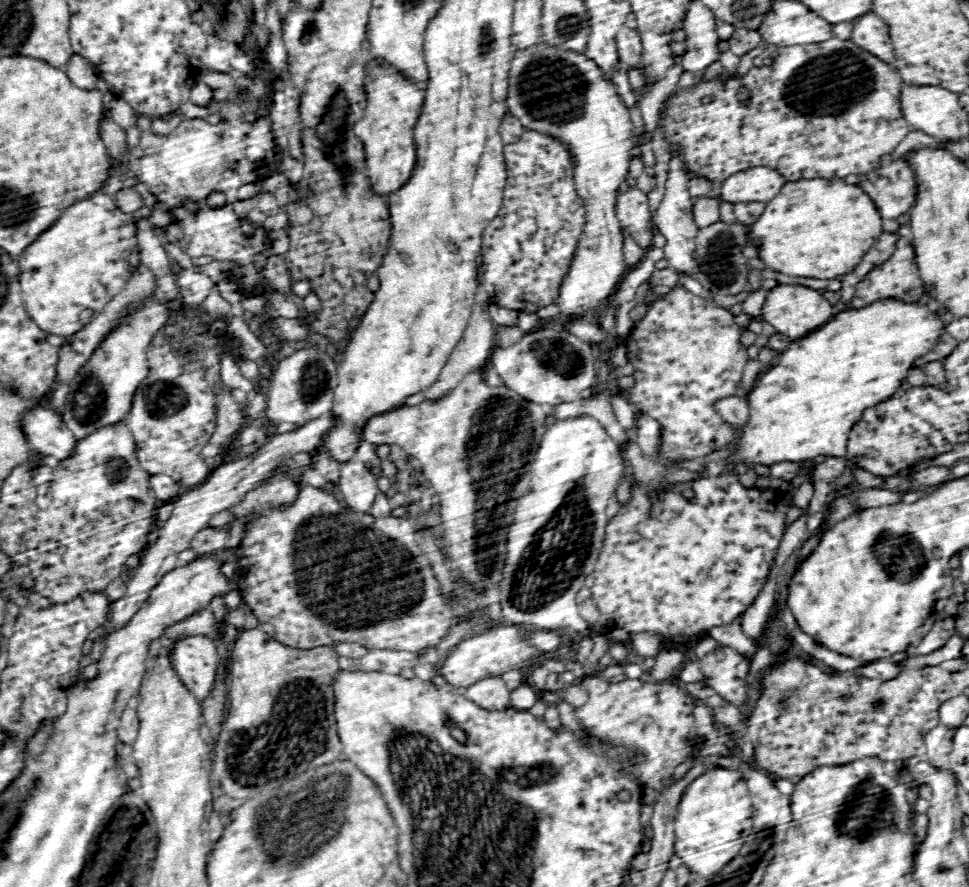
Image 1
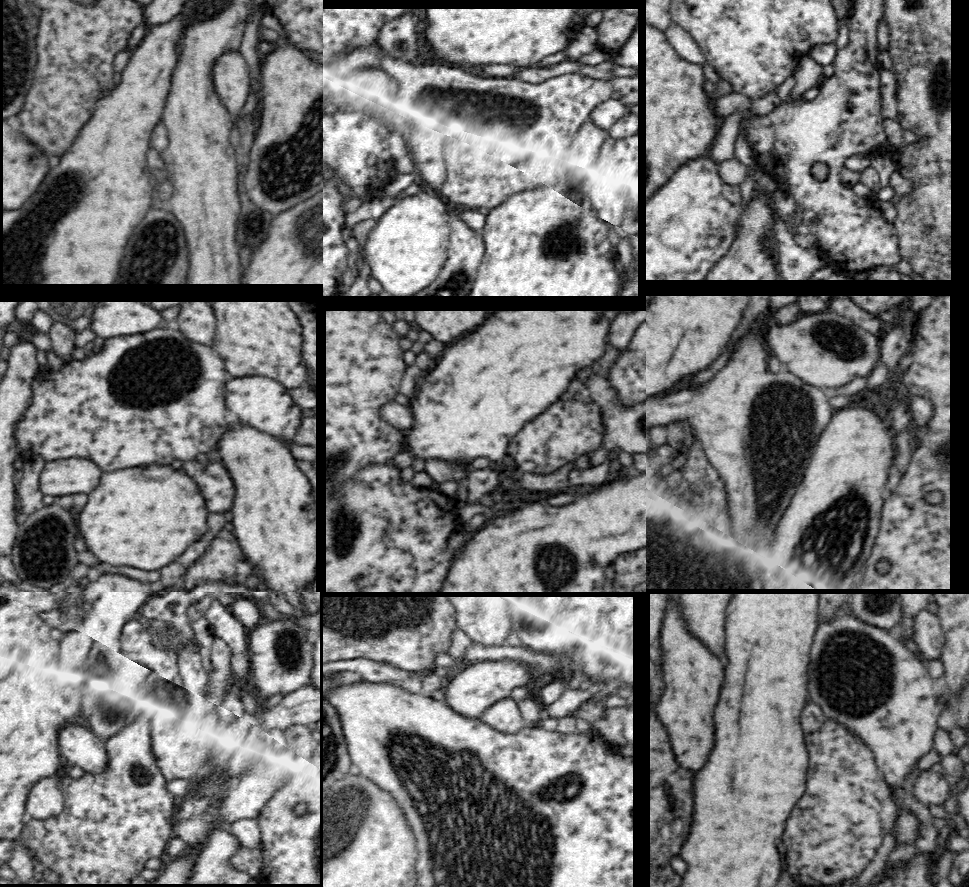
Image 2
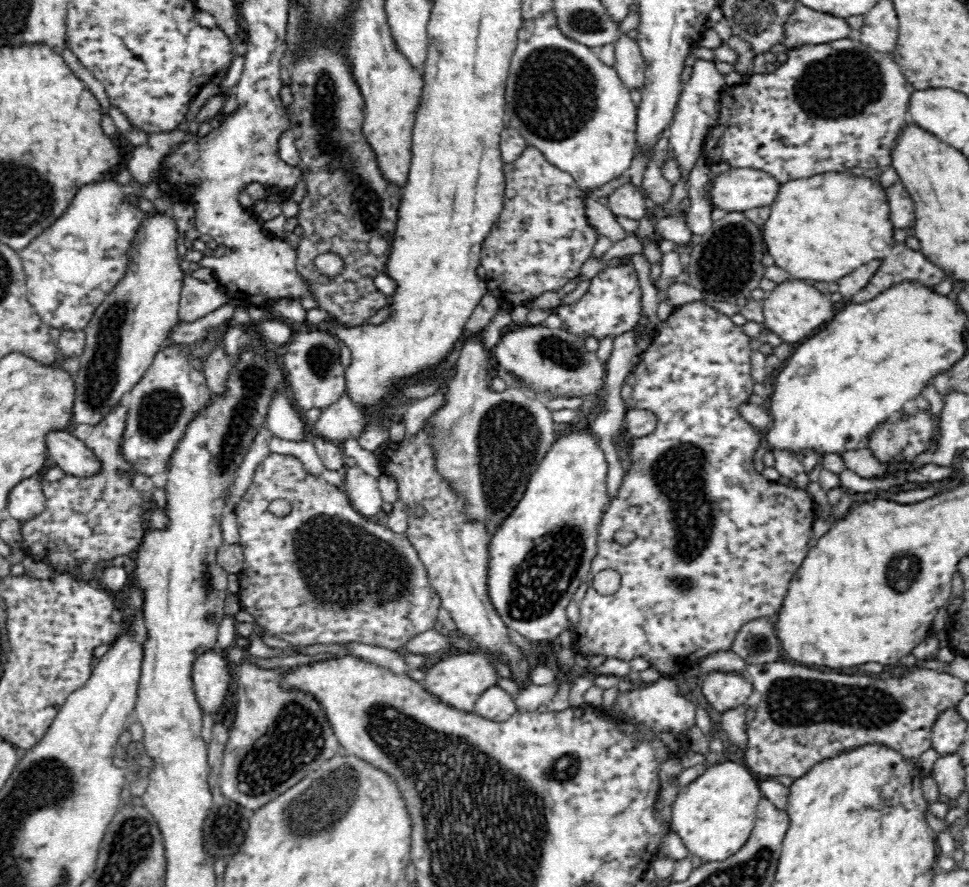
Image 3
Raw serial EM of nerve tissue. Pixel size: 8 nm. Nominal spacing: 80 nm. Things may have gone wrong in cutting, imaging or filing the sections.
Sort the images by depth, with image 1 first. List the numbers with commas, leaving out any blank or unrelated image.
1, 2, 3

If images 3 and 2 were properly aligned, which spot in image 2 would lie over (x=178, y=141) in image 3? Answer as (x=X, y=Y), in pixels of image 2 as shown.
(x=780, y=112)

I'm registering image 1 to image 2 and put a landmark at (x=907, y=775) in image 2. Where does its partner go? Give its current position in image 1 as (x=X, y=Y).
(x=606, y=194)

